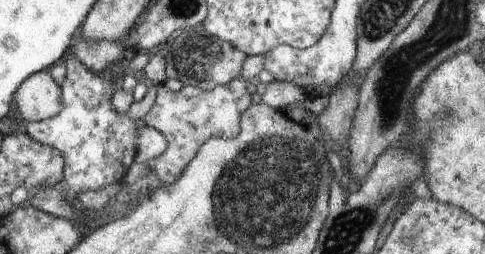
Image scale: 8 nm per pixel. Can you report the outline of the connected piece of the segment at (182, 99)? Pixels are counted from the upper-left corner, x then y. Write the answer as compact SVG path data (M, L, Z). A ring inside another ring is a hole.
M239 77L232 82L216 86L213 90L202 91L200 88L184 85L179 92L171 92L165 85L157 85L158 95L155 106L144 116L146 126L158 130L166 138L168 148L157 158L149 163L149 170L156 173L162 184L172 184L180 179L184 168L196 158L196 154L201 150L206 140L213 137L237 138L240 134L240 118L252 104L251 95L246 89L247 83L244 78Z

